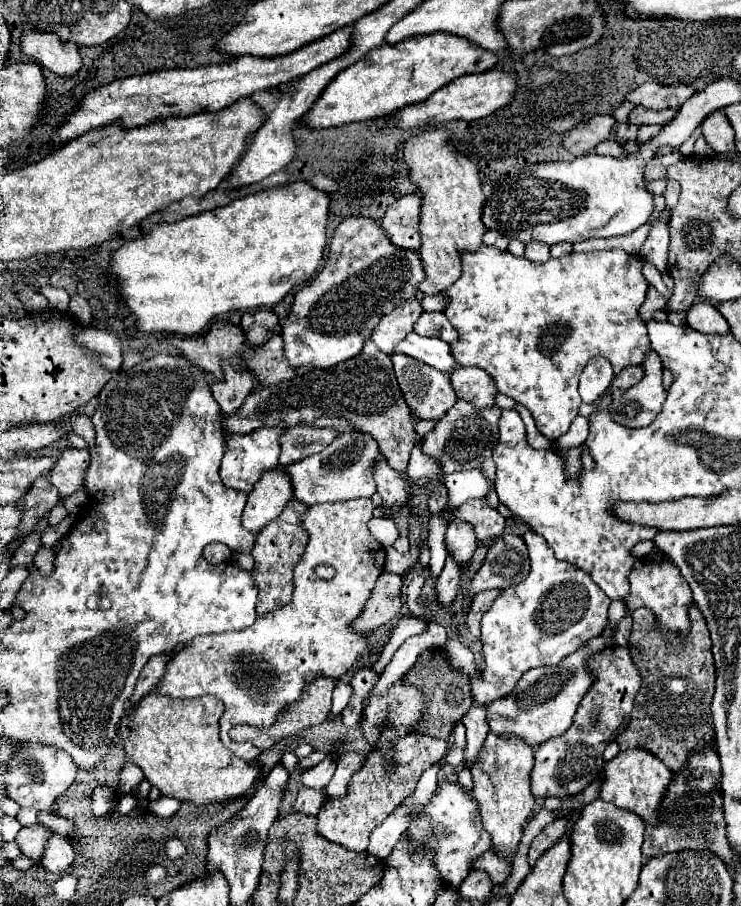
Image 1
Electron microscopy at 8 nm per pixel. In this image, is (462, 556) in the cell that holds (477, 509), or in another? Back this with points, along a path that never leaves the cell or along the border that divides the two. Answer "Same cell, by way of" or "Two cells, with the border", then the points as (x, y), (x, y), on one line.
Two cells, with the border (450, 519), (460, 518), (462, 521), (468, 522), (470, 525), (473, 525), (474, 533), (477, 535), (478, 541)

